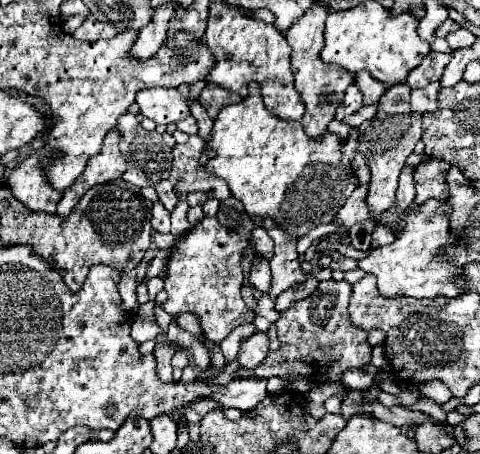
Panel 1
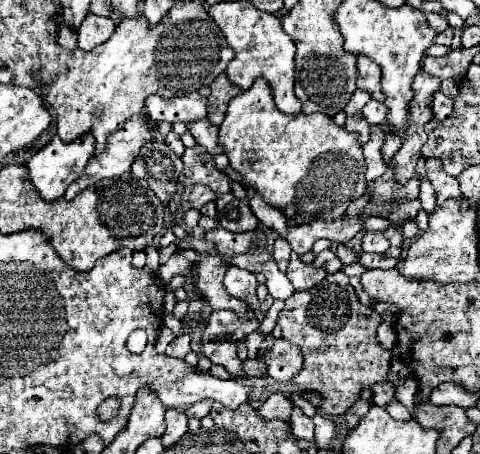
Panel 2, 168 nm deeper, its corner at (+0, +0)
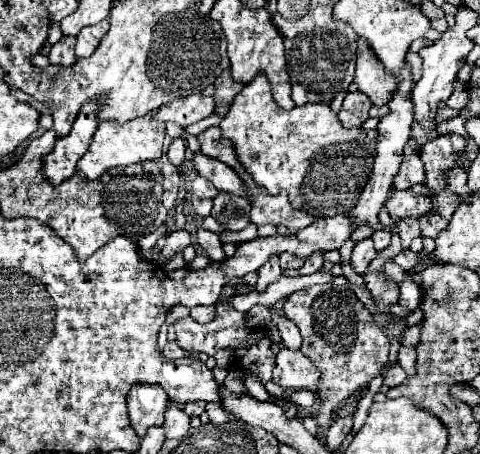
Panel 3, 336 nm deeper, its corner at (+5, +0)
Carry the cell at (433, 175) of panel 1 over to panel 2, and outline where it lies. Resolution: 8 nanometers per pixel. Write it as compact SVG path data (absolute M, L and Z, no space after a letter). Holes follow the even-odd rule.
M429 158L429 160L425 162L425 172L427 172L427 178L431 180L431 184L433 184L433 188L435 188L437 204L443 204L443 200L447 200L447 198L461 198L457 178L449 176L449 174L443 170L443 166L439 164L439 160Z

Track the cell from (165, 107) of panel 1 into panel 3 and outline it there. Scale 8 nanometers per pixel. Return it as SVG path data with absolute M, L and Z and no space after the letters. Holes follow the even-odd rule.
M192 94L184 100L174 100L166 106L162 106L160 110L156 110L156 118L164 120L164 122L176 122L182 128L212 116L216 110L216 102L212 96L204 96L204 94Z

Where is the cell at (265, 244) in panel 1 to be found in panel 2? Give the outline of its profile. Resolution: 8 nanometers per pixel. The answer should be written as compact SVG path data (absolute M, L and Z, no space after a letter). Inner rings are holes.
M277 238L277 240L273 242L273 258L275 258L277 266L281 268L281 272L285 272L285 270L287 270L289 254L291 254L291 246L289 246L285 240Z

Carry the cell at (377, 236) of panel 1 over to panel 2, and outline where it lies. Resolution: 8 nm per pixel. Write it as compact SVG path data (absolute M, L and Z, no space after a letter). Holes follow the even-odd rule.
M365 232L361 248L363 248L363 252L383 254L383 252L387 252L391 248L391 244L389 244L389 240L385 238L383 232Z

